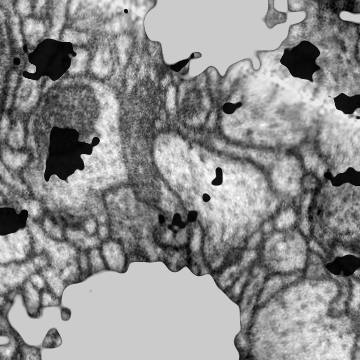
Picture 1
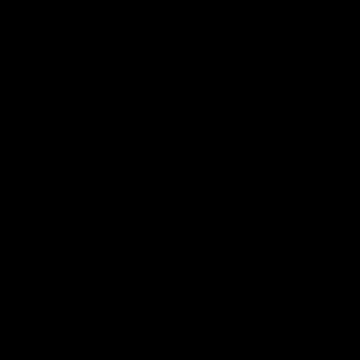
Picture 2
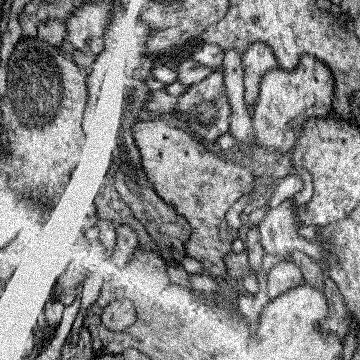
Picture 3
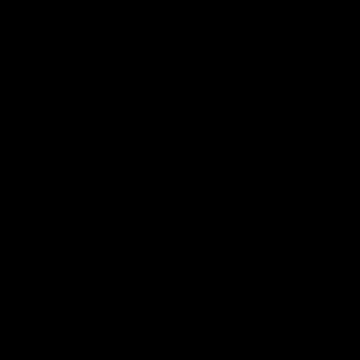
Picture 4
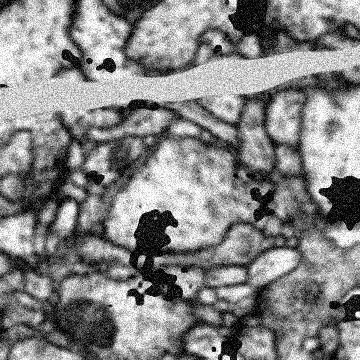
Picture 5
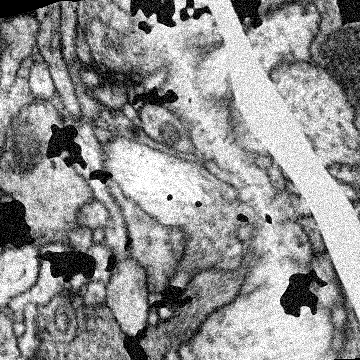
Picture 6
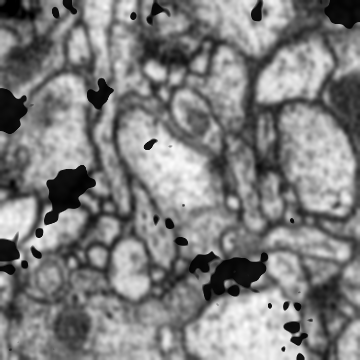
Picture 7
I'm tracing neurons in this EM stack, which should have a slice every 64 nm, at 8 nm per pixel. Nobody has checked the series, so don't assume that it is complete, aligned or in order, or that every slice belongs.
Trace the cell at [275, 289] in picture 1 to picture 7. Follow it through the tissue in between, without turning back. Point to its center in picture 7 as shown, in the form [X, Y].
[285, 268]

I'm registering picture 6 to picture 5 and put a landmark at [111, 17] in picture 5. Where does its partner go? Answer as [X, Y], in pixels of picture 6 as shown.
[309, 44]

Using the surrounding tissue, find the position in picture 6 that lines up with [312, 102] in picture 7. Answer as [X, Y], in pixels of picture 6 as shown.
[301, 60]

